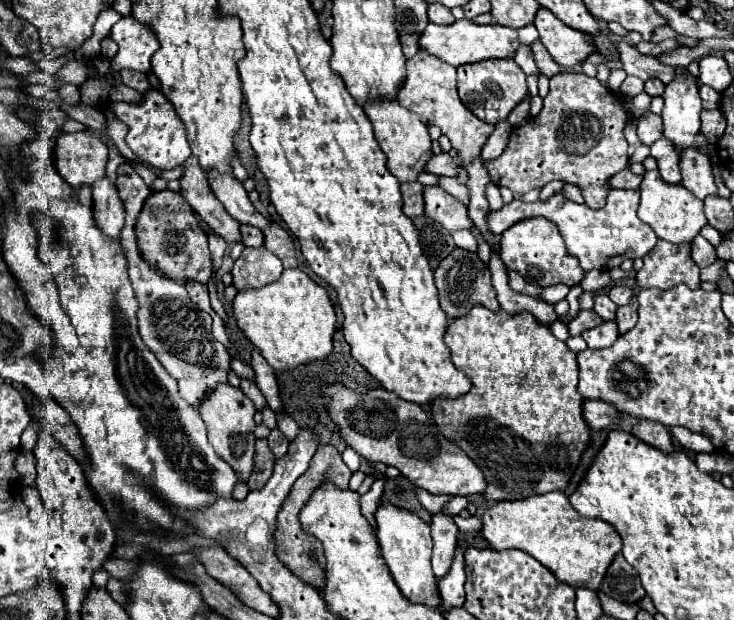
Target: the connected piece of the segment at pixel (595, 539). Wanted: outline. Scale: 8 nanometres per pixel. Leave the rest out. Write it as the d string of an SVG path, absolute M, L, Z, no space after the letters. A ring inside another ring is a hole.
M559 490L515 502L497 502L483 514L481 534L487 538L493 550L523 550L551 570L561 582L595 592L599 590L611 560L621 552L621 536L615 532L615 528L605 520L581 518L575 514L569 496Z

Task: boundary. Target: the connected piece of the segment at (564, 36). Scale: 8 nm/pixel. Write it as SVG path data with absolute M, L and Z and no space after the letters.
M547 8L537 12L535 26L543 46L559 66L571 68L575 64L583 64L589 54L597 52L593 42L589 42L579 30L559 22L555 16L551 16L551 12L547 12Z

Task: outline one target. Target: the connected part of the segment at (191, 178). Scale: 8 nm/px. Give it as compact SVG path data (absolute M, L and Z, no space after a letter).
M191 156L183 166L185 166L185 174L181 178L183 198L187 198L187 202L197 212L197 216L201 220L205 220L207 226L215 234L225 238L227 244L241 242L239 222L225 212L223 204L219 204L219 200L211 192L205 172L199 168L199 160L195 160L195 156Z

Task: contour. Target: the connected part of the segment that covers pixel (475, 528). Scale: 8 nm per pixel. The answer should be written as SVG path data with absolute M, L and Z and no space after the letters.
M455 516L455 524L457 528L463 528L463 532L473 532L477 534L481 530L481 520L477 516L471 516L471 518L461 518L461 516Z

